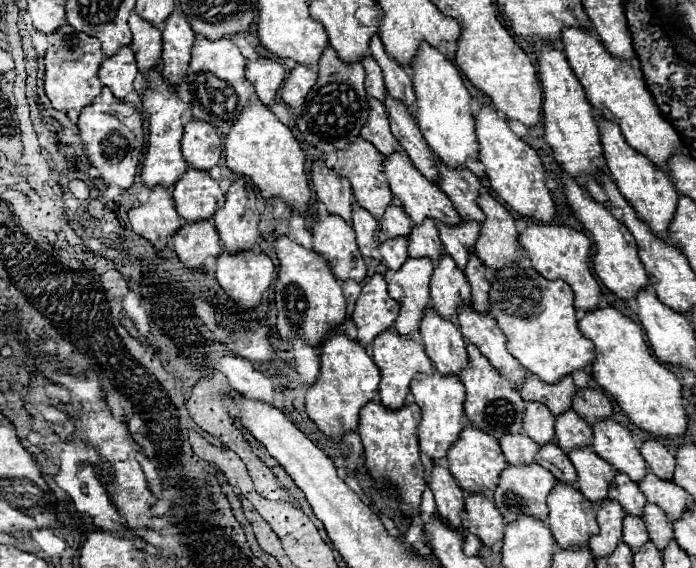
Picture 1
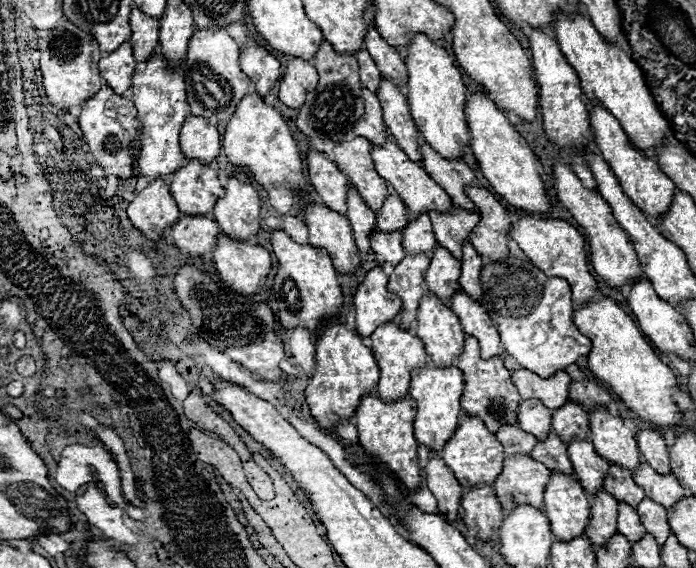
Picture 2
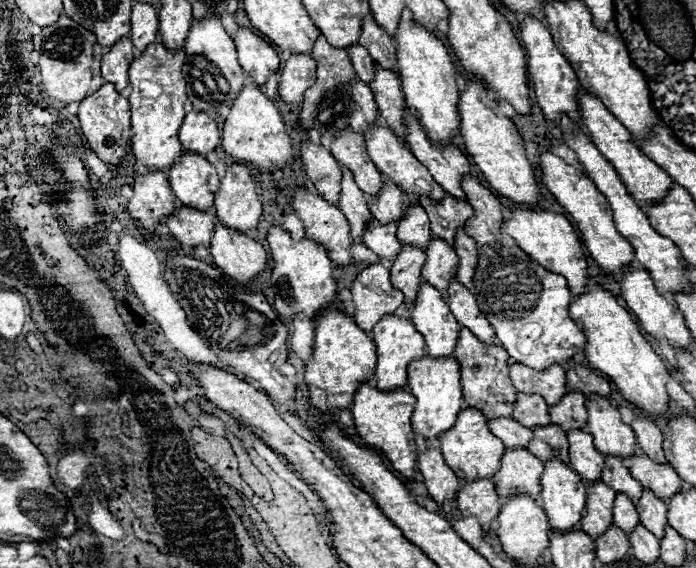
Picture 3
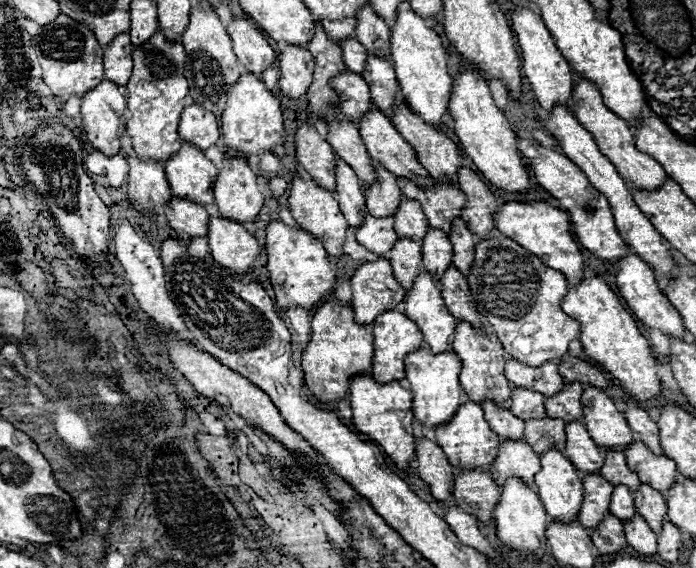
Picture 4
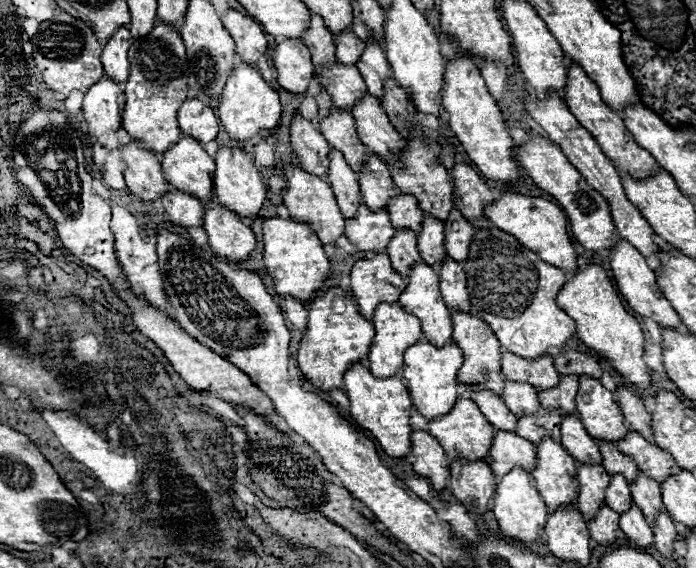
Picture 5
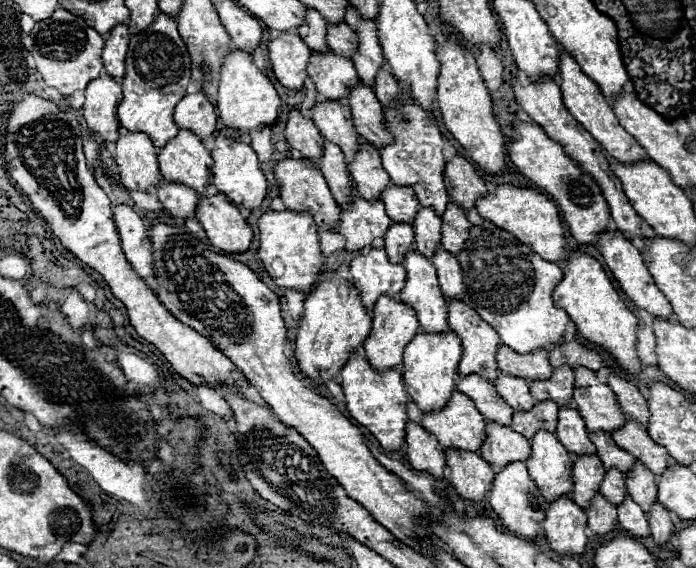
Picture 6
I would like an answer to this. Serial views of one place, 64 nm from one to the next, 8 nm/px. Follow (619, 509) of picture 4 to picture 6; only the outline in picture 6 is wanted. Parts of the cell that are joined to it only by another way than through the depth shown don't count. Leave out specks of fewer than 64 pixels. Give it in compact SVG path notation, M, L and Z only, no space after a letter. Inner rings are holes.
M616 468L608 470L606 478L604 478L602 486L600 486L600 492L606 496L606 500L610 500L610 504L614 504L614 506L622 504L622 500L628 494L628 490L626 490L626 476L620 470L616 470Z

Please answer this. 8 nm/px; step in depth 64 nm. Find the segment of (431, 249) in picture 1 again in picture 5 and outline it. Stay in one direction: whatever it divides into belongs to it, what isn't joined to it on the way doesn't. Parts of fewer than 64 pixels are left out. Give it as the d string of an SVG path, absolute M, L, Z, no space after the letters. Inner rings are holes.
M398 194L388 204L388 214L392 218L394 228L410 228L410 232L418 234L418 228L422 228L424 212L418 206L418 200L410 194Z

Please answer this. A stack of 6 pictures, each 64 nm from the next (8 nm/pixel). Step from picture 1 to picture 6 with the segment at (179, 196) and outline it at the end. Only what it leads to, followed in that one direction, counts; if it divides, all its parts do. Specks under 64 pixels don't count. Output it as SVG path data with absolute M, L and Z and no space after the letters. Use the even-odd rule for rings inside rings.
M180 130L180 134L158 152L158 160L166 182L184 184L200 196L204 196L212 184L212 156L190 130Z

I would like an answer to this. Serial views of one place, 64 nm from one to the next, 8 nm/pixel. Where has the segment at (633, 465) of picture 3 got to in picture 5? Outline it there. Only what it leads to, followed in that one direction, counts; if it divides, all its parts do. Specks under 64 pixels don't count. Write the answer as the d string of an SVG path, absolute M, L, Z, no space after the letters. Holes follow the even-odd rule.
M630 432L624 440L620 440L618 450L626 452L626 456L630 456L636 462L638 470L644 476L650 476L652 480L656 480L660 484L674 470L672 456L668 452L664 452L662 448L644 440L638 432Z

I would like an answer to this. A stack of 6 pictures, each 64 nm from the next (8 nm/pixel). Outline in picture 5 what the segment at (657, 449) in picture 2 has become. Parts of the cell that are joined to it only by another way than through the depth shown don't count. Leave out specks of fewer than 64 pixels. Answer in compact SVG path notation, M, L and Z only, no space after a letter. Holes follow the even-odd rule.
M620 386L616 390L616 394L618 394L622 414L624 414L626 422L630 424L630 430L642 434L646 440L656 444L654 434L652 434L652 420L650 420L650 414L646 412L646 408L644 408L642 398L628 386Z

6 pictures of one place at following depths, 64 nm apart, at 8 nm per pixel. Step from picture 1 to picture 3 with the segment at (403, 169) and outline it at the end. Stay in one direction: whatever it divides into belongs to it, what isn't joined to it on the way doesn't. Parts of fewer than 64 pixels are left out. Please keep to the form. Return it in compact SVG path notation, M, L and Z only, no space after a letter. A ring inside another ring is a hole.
M374 124L374 128L370 132L364 134L366 144L368 144L368 154L372 158L372 162L376 164L376 168L380 170L380 174L384 174L388 180L392 180L408 198L408 204L420 204L422 196L430 196L430 200L442 200L442 196L446 196L446 192L442 190L440 184L436 184L432 180L432 176L428 174L428 170L414 158L412 152L408 152L398 138L394 136L394 132L388 126L382 124Z

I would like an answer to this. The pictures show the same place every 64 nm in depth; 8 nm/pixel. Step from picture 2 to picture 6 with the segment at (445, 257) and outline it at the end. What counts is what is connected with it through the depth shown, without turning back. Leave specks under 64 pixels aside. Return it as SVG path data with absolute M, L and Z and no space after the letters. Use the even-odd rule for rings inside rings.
M422 208L412 226L416 232L416 250L422 252L426 258L434 256L434 252L438 250L438 244L442 240L440 216L436 216L432 208Z

